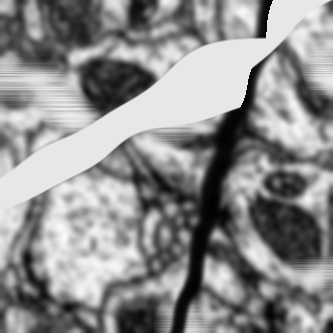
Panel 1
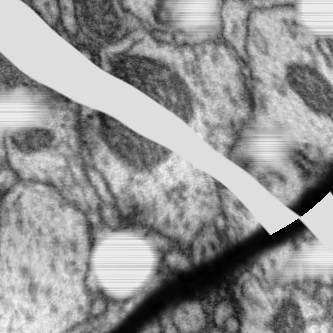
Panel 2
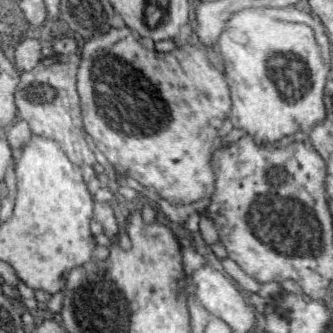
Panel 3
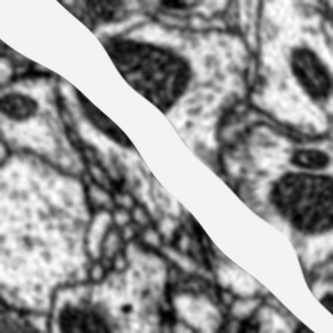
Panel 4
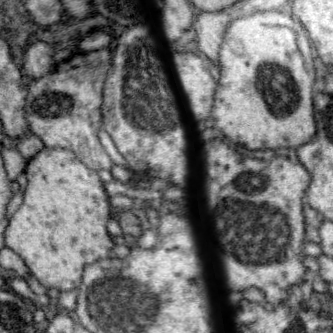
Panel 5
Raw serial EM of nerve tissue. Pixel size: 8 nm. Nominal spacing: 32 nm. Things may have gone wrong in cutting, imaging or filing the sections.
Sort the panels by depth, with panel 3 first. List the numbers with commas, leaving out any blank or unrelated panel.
3, 5, 2, 4, 1

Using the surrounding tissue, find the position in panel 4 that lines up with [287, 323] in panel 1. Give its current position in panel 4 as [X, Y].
[257, 332]

